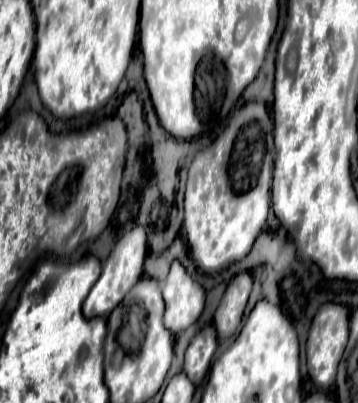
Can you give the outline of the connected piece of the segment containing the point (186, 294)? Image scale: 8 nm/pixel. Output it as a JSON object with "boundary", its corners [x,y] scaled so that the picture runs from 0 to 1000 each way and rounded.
{"boundary":[[[492,640],[475,655],[475,675],[453,700],[464,779],[458,804],[497,834],[531,804],[542,804],[570,764],[570,715],[525,680],[514,655]]]}

